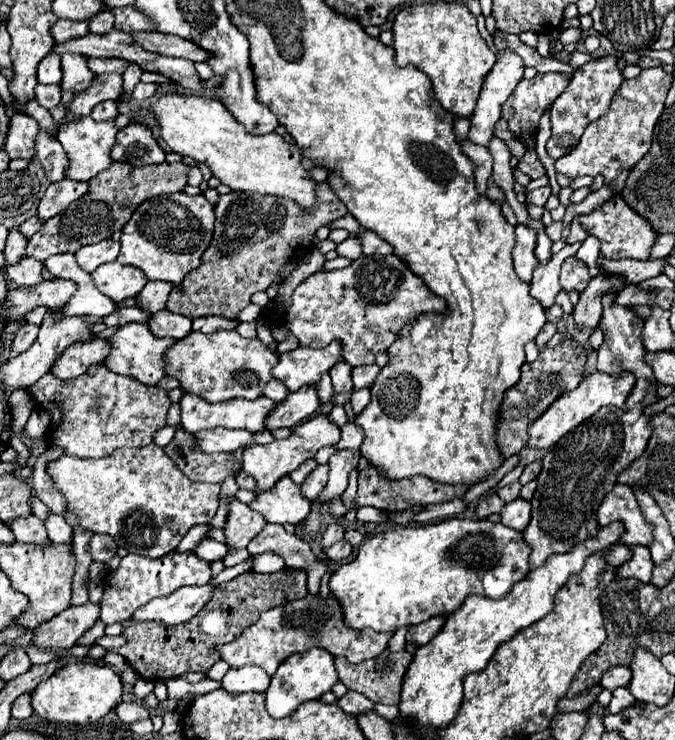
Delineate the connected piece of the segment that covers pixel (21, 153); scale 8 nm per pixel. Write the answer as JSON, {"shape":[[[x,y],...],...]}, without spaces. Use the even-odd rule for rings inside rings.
{"shape":[[[27,114],[11,116],[11,126],[5,140],[5,152],[11,158],[25,158],[25,160],[35,158],[37,132],[39,132],[39,124],[31,116]]]}

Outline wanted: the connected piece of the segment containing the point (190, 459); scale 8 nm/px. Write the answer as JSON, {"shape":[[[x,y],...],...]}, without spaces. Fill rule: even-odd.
{"shape":[[[179,428],[175,438],[165,446],[165,454],[177,468],[193,482],[221,484],[225,478],[235,476],[241,466],[233,454],[205,454],[197,448],[197,438]]]}

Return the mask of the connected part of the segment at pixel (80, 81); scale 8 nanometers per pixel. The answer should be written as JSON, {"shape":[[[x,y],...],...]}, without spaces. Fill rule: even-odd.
{"shape":[[[63,54],[61,56],[61,68],[63,68],[63,82],[61,82],[61,86],[65,90],[81,92],[93,80],[91,70],[87,68],[87,56]]]}

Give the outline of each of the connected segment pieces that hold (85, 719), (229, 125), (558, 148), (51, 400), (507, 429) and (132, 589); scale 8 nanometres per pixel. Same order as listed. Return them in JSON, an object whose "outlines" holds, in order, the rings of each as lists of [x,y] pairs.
{"outlines":[[[[77,662],[59,668],[49,680],[45,680],[39,688],[35,688],[33,710],[47,722],[59,724],[91,724],[109,714],[123,696],[123,684],[119,674],[105,664],[89,664]]],[[[169,94],[159,98],[151,110],[155,112],[161,126],[161,136],[171,146],[171,150],[207,164],[213,176],[231,190],[287,198],[299,204],[303,210],[313,210],[319,204],[319,182],[315,182],[311,172],[303,168],[301,148],[285,142],[277,132],[253,136],[231,116],[231,112],[221,102],[203,96]]],[[[605,56],[605,58],[599,58],[599,60],[587,62],[587,64],[583,64],[581,68],[575,70],[567,90],[551,106],[553,136],[547,142],[547,154],[553,160],[559,160],[565,154],[569,154],[579,144],[579,138],[581,138],[585,126],[599,120],[607,112],[615,92],[621,86],[621,82],[623,82],[623,74],[617,68],[617,58],[615,56]]],[[[105,364],[93,368],[73,380],[59,380],[47,374],[29,388],[33,402],[51,416],[51,426],[45,434],[51,444],[45,450],[63,448],[67,456],[105,458],[121,446],[151,444],[153,434],[165,426],[165,416],[171,406],[167,390],[115,374]]],[[[555,334],[547,348],[541,350],[539,358],[533,364],[523,364],[521,368],[521,380],[519,386],[515,384],[505,392],[505,400],[501,404],[501,418],[499,418],[499,448],[505,458],[519,454],[521,448],[527,444],[527,428],[529,424],[539,418],[563,392],[575,390],[579,382],[583,380],[587,362],[587,350],[575,342],[573,338],[567,338],[563,334]]],[[[169,552],[161,558],[145,558],[139,554],[127,554],[117,572],[115,574],[107,574],[103,578],[103,586],[105,586],[105,594],[101,600],[101,620],[105,624],[113,624],[113,622],[125,622],[133,616],[133,612],[147,604],[153,598],[159,596],[169,596],[175,590],[183,588],[183,586],[203,586],[207,584],[211,578],[211,568],[209,562],[199,560],[193,552]]]]}

